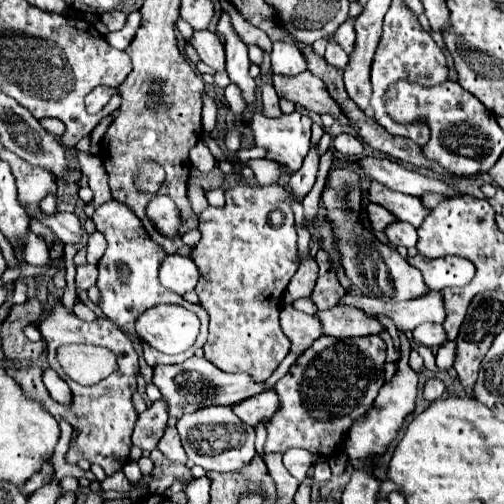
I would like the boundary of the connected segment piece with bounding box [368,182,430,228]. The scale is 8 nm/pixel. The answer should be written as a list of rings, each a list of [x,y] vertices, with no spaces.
[[[372,182],[370,186],[370,194],[368,194],[370,202],[382,204],[384,208],[388,208],[390,212],[394,212],[400,220],[412,224],[412,226],[420,226],[422,220],[430,214],[430,210],[422,204],[422,200],[418,196],[410,196],[410,194],[402,194],[402,192],[394,192],[390,188],[386,188],[380,182]]]

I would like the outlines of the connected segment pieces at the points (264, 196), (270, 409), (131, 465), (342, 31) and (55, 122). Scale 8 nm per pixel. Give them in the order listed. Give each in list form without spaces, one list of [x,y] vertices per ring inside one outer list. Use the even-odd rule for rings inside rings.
[[[240,184],[232,190],[226,190],[226,204],[222,208],[210,206],[200,216],[202,240],[192,250],[192,260],[202,274],[202,280],[196,286],[196,294],[210,316],[210,334],[204,344],[204,358],[224,372],[246,372],[254,376],[254,380],[268,380],[290,352],[290,340],[282,332],[278,318],[284,290],[300,266],[296,256],[298,248],[290,200],[290,192],[280,184]]]
[[[274,390],[262,392],[262,396],[252,396],[250,400],[246,400],[246,404],[236,404],[232,410],[234,414],[244,420],[250,426],[258,426],[258,424],[266,424],[274,418],[274,414],[280,408],[280,400],[278,394]]]
[[[128,462],[126,464],[126,468],[122,468],[122,472],[126,474],[126,478],[128,478],[128,482],[132,484],[132,486],[136,486],[138,482],[140,482],[140,468],[138,468],[138,464],[136,462]]]
[[[350,20],[350,22],[344,22],[334,34],[332,34],[336,40],[338,40],[338,44],[342,46],[342,50],[346,52],[346,54],[352,54],[352,50],[354,50],[354,46],[356,46],[356,36],[354,36],[354,20]]]
[[[45,118],[45,119],[42,119],[40,122],[43,128],[46,131],[49,131],[48,133],[54,136],[60,137],[65,131],[64,124],[56,118]]]

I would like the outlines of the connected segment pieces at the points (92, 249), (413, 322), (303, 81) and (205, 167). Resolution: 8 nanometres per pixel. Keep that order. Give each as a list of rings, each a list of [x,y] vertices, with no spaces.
[[[100,232],[90,234],[88,244],[86,244],[86,258],[88,258],[88,262],[90,262],[90,264],[98,264],[98,260],[102,258],[106,246],[108,246],[108,244],[106,244],[104,234],[100,234]]]
[[[430,290],[420,298],[406,300],[406,302],[394,302],[394,300],[378,300],[368,296],[354,296],[346,294],[342,298],[344,304],[358,304],[358,308],[366,308],[370,316],[386,314],[396,322],[396,328],[404,334],[410,334],[418,324],[422,322],[438,322],[442,324],[446,318],[444,308],[444,294],[442,290]]]
[[[302,72],[298,76],[272,76],[272,84],[278,96],[300,104],[308,112],[316,114],[330,114],[342,126],[350,126],[350,120],[338,108],[338,102],[332,100],[322,80],[318,80],[312,72]]]
[[[198,142],[192,150],[190,150],[190,160],[192,160],[192,166],[196,166],[200,172],[210,172],[216,164],[212,152],[208,150],[208,146],[204,146],[202,142]]]

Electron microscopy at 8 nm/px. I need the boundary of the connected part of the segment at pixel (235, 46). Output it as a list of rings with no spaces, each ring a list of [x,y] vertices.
[[[222,14],[218,22],[218,34],[226,38],[226,72],[230,76],[230,82],[234,82],[240,88],[240,94],[246,104],[256,102],[256,80],[250,76],[250,60],[248,50],[244,42],[234,32],[234,26],[228,18],[228,14]]]

